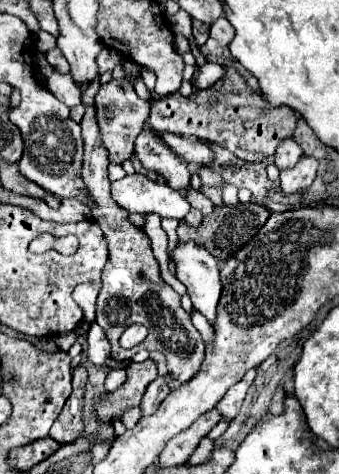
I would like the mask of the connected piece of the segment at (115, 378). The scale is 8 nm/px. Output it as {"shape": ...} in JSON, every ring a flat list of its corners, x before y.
{"shape":[[123,368,121,370,111,370,107,380,105,380,105,388,109,392,115,392,115,390,119,390,125,384,125,380,127,380,127,372]]}

